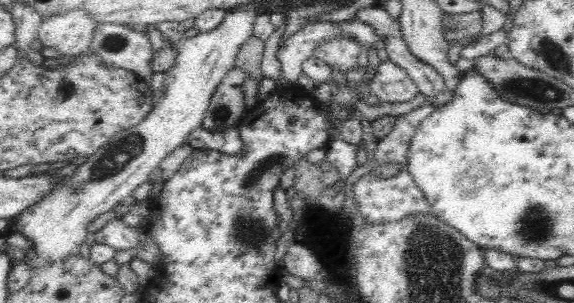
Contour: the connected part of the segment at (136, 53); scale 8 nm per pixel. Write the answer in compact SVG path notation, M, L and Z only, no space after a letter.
M116 23L96 24L89 49L90 53L99 56L101 60L112 67L134 72L147 85L152 80L154 72L149 61L153 57L153 51L147 33L144 34Z

